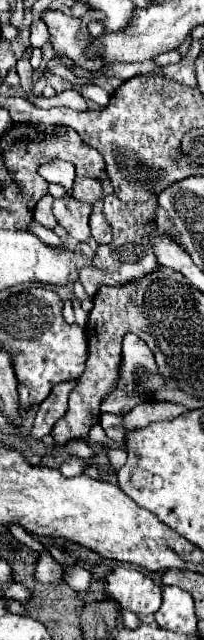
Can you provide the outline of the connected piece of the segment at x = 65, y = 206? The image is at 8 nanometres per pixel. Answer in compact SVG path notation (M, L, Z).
M65 193L65 197L53 201L53 215L57 223L77 241L87 241L91 237L89 233L89 215L91 205L81 203L71 193Z

